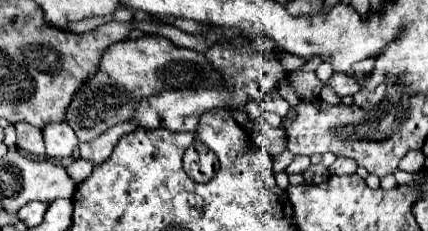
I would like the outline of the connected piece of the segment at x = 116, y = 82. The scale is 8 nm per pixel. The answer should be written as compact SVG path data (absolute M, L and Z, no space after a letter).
M159 35L127 39L107 49L99 73L89 79L87 85L83 85L83 89L79 89L79 93L71 101L71 109L67 109L67 123L71 121L77 137L89 143L101 133L105 133L109 127L129 119L135 105L143 97L151 97L165 89L215 89L223 85L223 73L211 65L205 53L193 49L179 49Z

